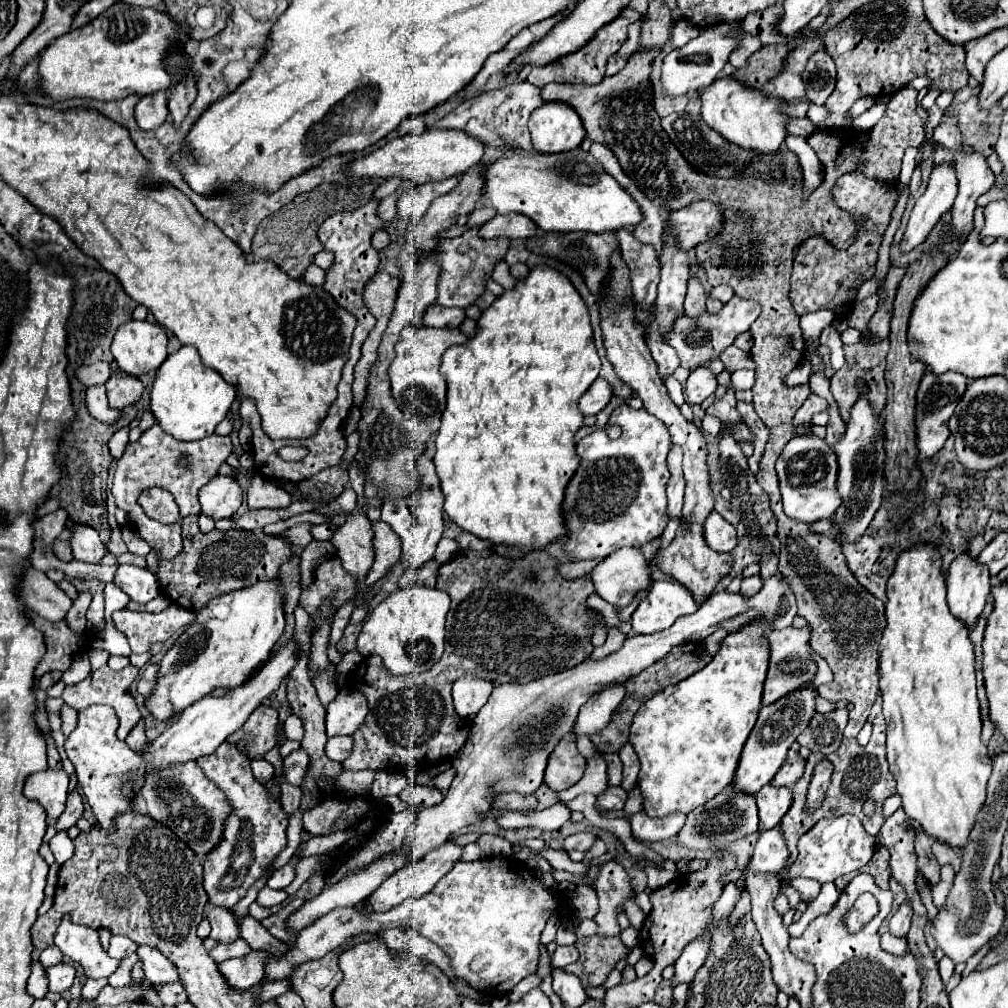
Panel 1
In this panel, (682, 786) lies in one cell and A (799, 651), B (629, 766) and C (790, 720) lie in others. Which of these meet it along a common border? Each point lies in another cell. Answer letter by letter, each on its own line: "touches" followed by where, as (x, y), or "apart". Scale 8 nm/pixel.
A: touches (767, 667)
B: touches (638, 760)
C: touches (744, 745)

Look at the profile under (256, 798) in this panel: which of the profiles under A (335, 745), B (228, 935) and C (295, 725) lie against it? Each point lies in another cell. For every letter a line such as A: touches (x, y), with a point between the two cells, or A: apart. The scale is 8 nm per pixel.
A: apart
B: touches (220, 905)
C: apart

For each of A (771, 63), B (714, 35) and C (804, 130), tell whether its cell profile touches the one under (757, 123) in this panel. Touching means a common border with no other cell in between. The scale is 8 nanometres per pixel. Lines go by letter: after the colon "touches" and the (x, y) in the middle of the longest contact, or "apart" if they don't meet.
A: touches (742, 83)
B: touches (707, 86)
C: touches (786, 126)

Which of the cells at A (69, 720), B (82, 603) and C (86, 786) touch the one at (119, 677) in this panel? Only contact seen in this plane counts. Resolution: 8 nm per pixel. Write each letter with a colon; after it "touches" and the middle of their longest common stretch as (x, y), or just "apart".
A: touches (71, 707)
B: apart
C: touches (115, 715)

